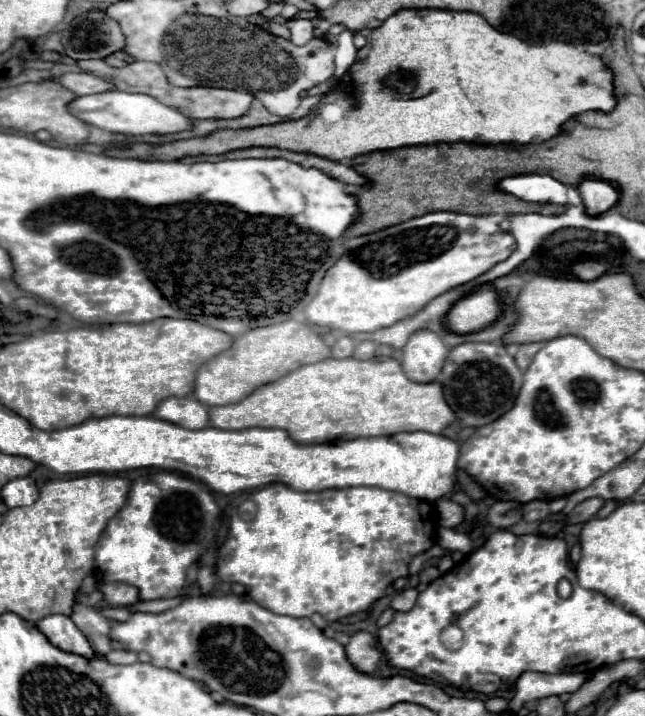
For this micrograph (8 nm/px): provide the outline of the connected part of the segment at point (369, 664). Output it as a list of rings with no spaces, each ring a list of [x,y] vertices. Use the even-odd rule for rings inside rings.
[[[367,631],[355,633],[349,639],[349,643],[345,645],[345,653],[347,653],[349,663],[357,671],[367,673],[367,675],[375,673],[379,667],[379,661],[381,661],[381,649],[377,645],[377,639]]]

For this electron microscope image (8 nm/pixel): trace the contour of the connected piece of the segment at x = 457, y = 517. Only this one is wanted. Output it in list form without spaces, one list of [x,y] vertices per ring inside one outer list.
[[[439,499],[435,503],[435,507],[437,507],[437,513],[439,513],[439,525],[443,525],[443,527],[453,529],[459,523],[463,523],[463,519],[465,519],[463,507],[459,503],[451,501],[451,499]]]

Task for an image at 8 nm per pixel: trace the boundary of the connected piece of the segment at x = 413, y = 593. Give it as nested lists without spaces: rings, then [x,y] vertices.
[[[403,589],[403,591],[399,591],[393,597],[393,601],[391,601],[391,609],[395,609],[395,611],[409,611],[415,605],[417,595],[419,595],[417,589]]]

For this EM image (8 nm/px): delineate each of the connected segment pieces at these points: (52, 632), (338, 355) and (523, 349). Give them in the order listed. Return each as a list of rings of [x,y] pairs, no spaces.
[[[47,615],[47,617],[39,619],[35,623],[35,627],[39,627],[39,631],[43,631],[43,635],[51,641],[51,645],[55,645],[63,651],[71,651],[71,653],[77,653],[83,657],[93,655],[89,641],[67,615]]]
[[[339,337],[335,341],[335,345],[331,347],[331,355],[335,359],[343,359],[343,357],[351,357],[353,355],[353,349],[355,349],[355,341],[351,337]]]
[[[529,343],[529,345],[519,345],[519,347],[517,347],[517,351],[513,353],[513,357],[515,357],[515,361],[517,361],[517,365],[519,365],[521,371],[525,371],[525,369],[529,367],[531,359],[533,359],[535,353],[541,349],[541,345],[543,345],[543,343]]]

